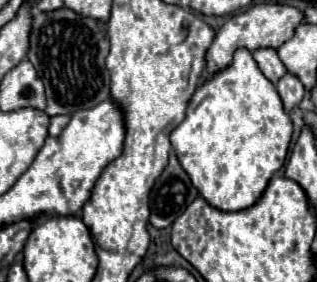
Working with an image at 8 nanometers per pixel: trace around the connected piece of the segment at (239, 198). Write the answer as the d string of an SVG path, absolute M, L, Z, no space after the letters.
M239 48L233 54L233 62L225 70L205 76L205 80L197 86L193 98L189 100L185 120L171 132L169 138L183 170L189 174L199 194L219 210L237 212L255 204L269 178L283 166L291 134L293 122L285 112L275 86L263 76L253 60L253 54L247 48Z

